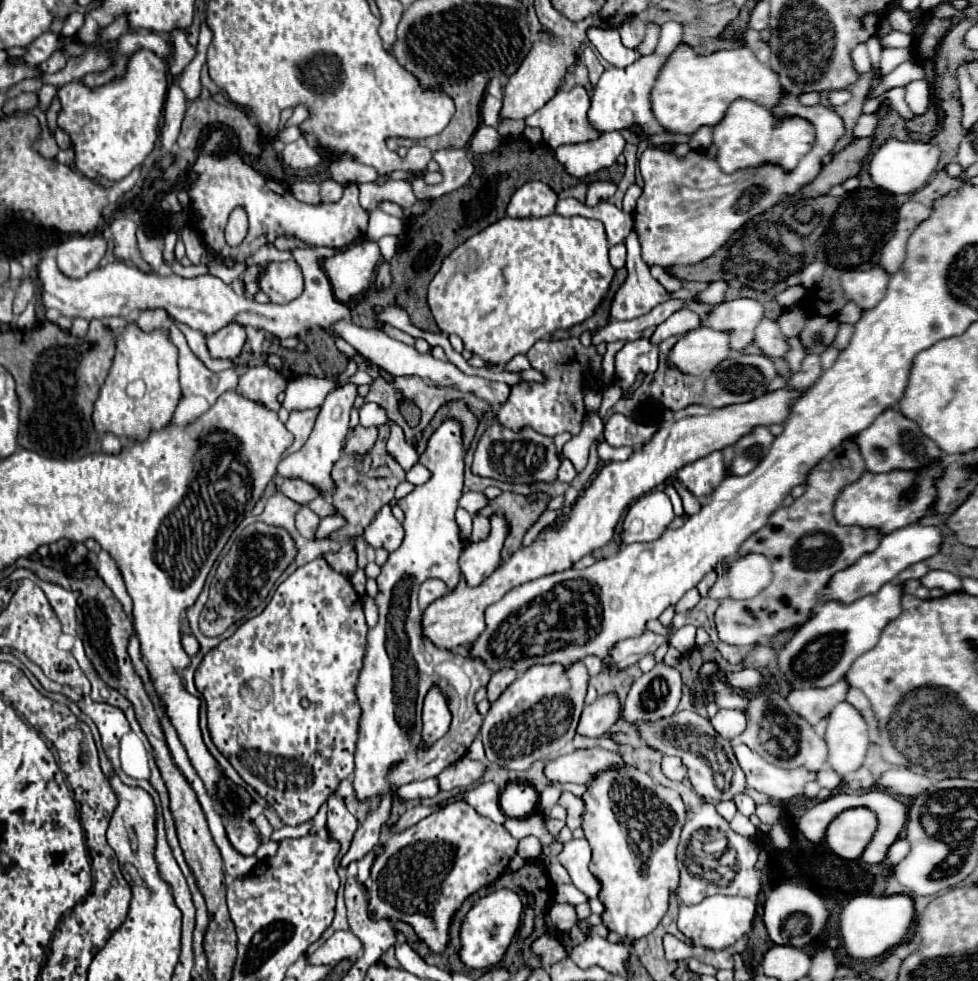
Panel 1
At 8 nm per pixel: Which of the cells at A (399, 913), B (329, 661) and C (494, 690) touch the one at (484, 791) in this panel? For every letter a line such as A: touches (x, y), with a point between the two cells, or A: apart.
A: touches (474, 809)
B: apart
C: apart

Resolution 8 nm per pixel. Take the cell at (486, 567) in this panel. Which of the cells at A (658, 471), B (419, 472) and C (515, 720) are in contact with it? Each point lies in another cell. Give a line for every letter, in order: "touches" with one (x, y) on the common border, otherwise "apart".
A: touches (483, 581)
B: apart
C: apart

